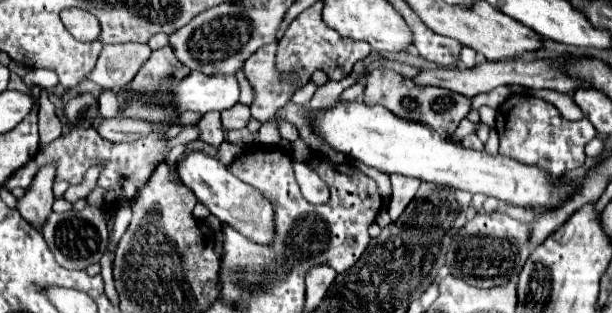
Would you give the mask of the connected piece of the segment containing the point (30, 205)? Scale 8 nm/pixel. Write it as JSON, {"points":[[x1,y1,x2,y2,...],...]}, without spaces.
{"points":[[52,165,42,167,36,173,34,183,26,189,26,195,18,201,20,215,40,233,46,219,52,213,52,203,54,203,52,181,54,181,54,167]]}

